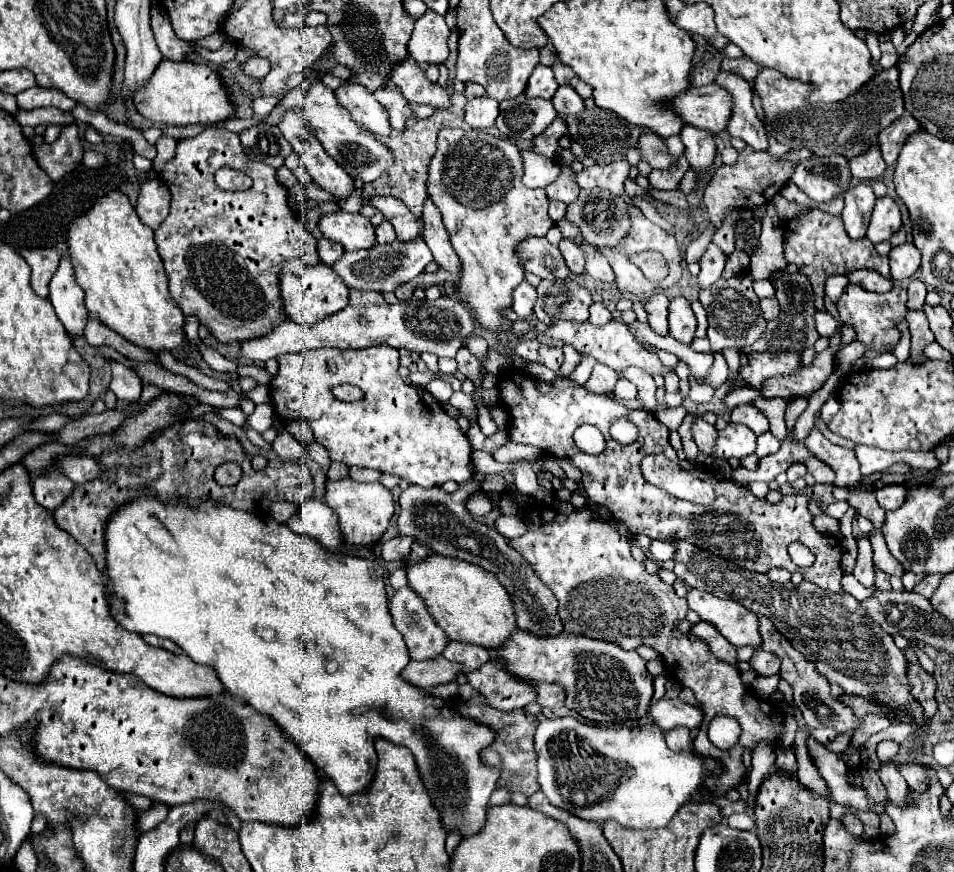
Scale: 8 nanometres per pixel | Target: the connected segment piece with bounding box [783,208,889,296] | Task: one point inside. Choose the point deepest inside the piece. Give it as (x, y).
(817, 243)

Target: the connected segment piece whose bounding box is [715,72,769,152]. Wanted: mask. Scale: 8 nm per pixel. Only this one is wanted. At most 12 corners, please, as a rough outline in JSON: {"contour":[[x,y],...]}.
{"contour":[[719,72],[733,96],[727,132],[759,152],[769,142],[753,108],[751,84]]}

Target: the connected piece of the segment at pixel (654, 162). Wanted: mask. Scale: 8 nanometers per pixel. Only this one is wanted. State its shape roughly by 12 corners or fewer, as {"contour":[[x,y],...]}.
{"contour":[[643,132],[635,144],[651,168],[669,168],[673,158],[659,136]]}

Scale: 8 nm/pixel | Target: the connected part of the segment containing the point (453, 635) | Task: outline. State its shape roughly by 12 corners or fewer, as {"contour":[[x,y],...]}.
{"contour":[[437,554],[407,580],[449,640],[501,648],[509,592],[481,566]]}

